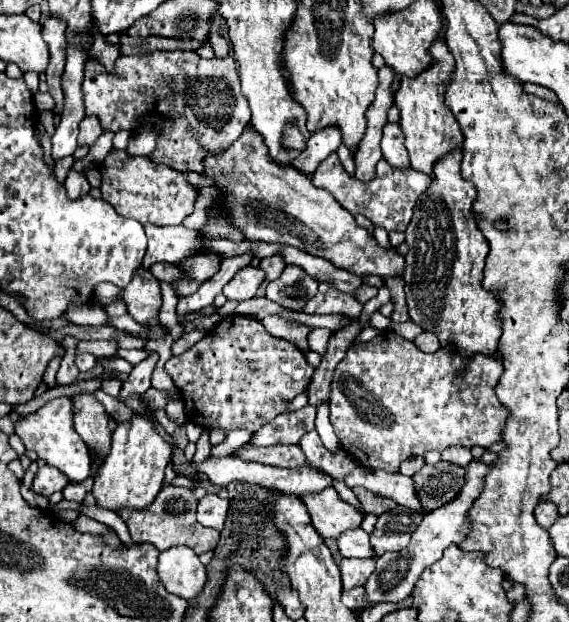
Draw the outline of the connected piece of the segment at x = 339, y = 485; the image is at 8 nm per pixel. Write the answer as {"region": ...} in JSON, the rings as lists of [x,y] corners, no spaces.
{"region":[[[334,479],[334,489],[340,493],[340,497],[344,499],[344,501],[348,501],[348,503],[352,503],[352,505],[356,505],[360,511],[362,511],[362,507],[360,507],[360,503],[358,503],[358,499],[356,499],[356,495],[352,493],[352,489],[344,483],[344,481],[338,481],[338,479]]]}

